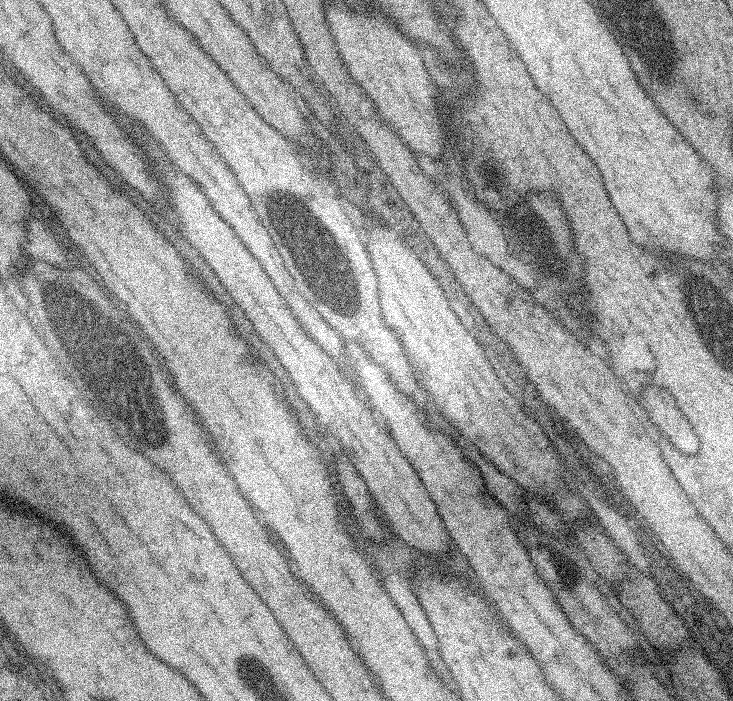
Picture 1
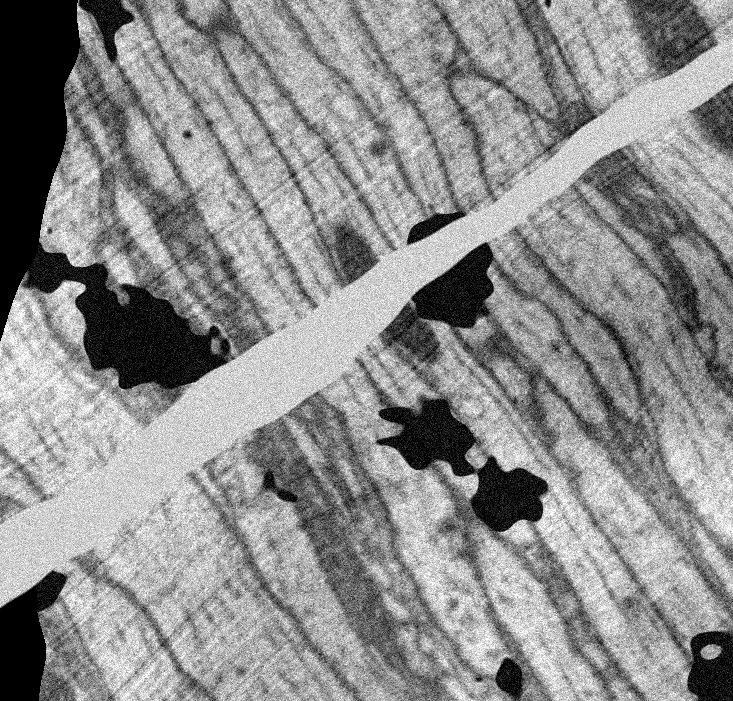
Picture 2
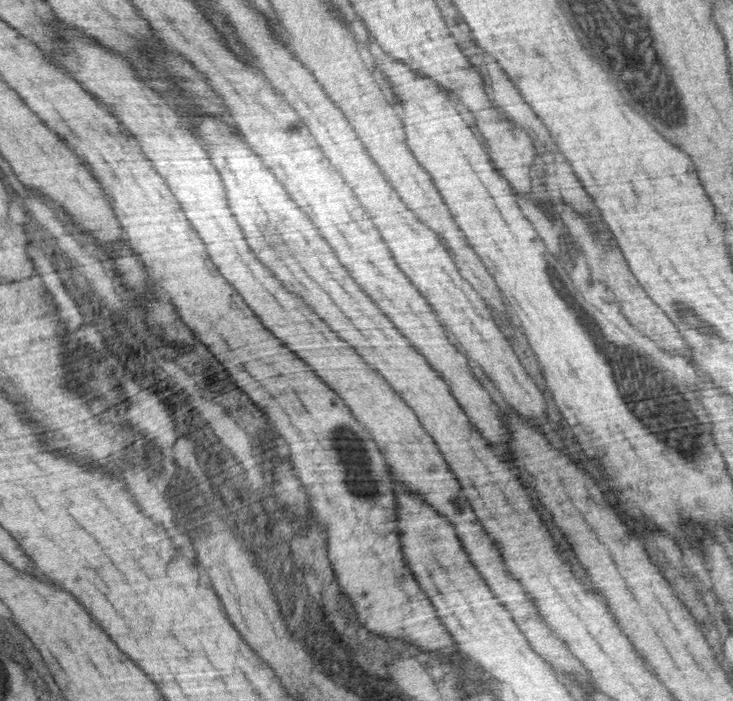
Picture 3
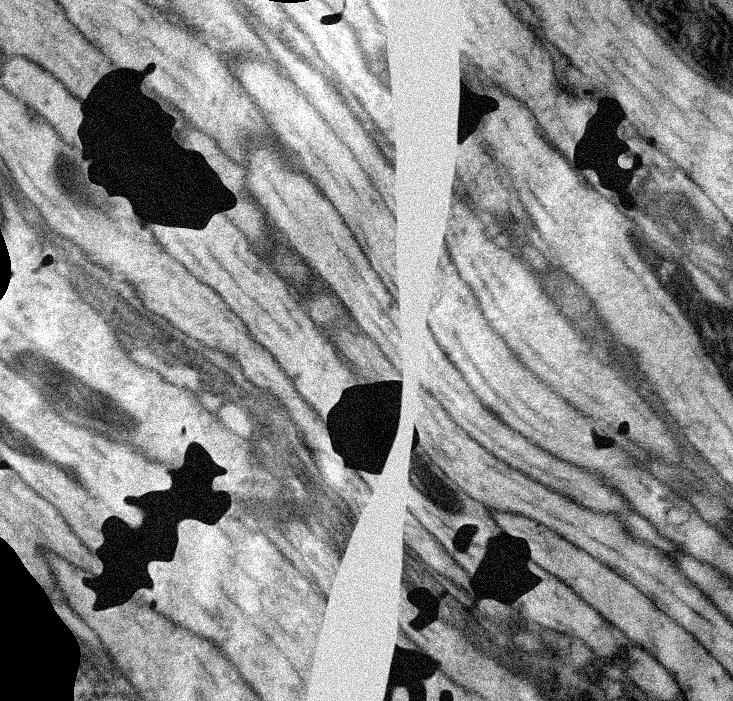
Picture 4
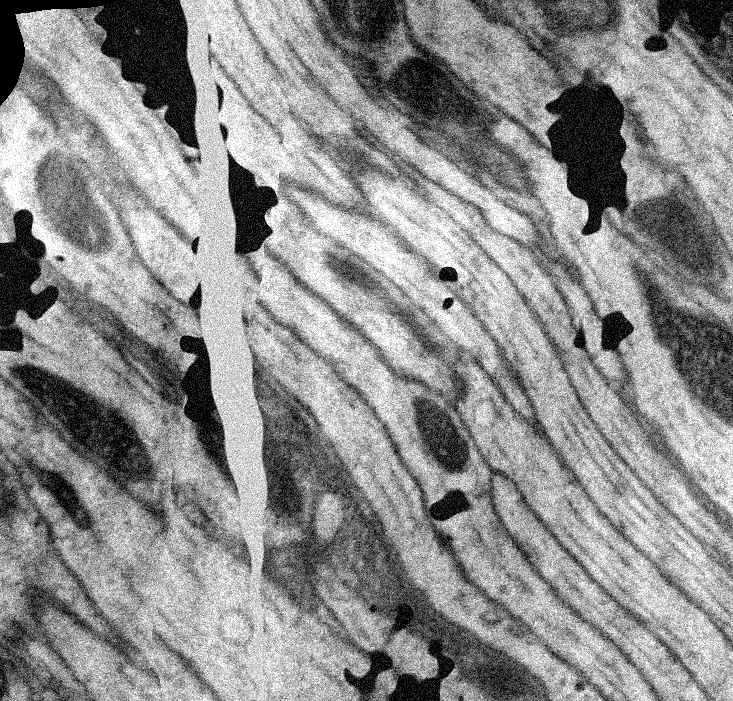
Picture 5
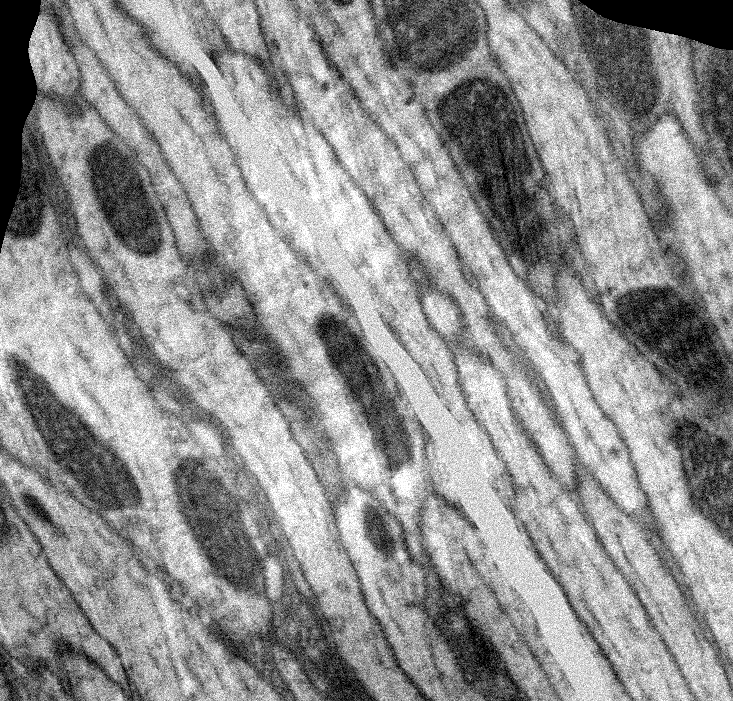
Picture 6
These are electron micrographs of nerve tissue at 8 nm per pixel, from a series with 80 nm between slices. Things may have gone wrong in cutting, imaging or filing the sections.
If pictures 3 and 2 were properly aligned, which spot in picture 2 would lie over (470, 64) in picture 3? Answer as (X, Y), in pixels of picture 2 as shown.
(568, 110)

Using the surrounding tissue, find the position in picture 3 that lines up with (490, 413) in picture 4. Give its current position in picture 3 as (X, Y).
(461, 423)

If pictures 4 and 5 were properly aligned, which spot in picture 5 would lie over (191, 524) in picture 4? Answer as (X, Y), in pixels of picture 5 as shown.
(183, 528)

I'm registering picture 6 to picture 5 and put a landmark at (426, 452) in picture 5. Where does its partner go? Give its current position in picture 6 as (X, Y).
(362, 539)

